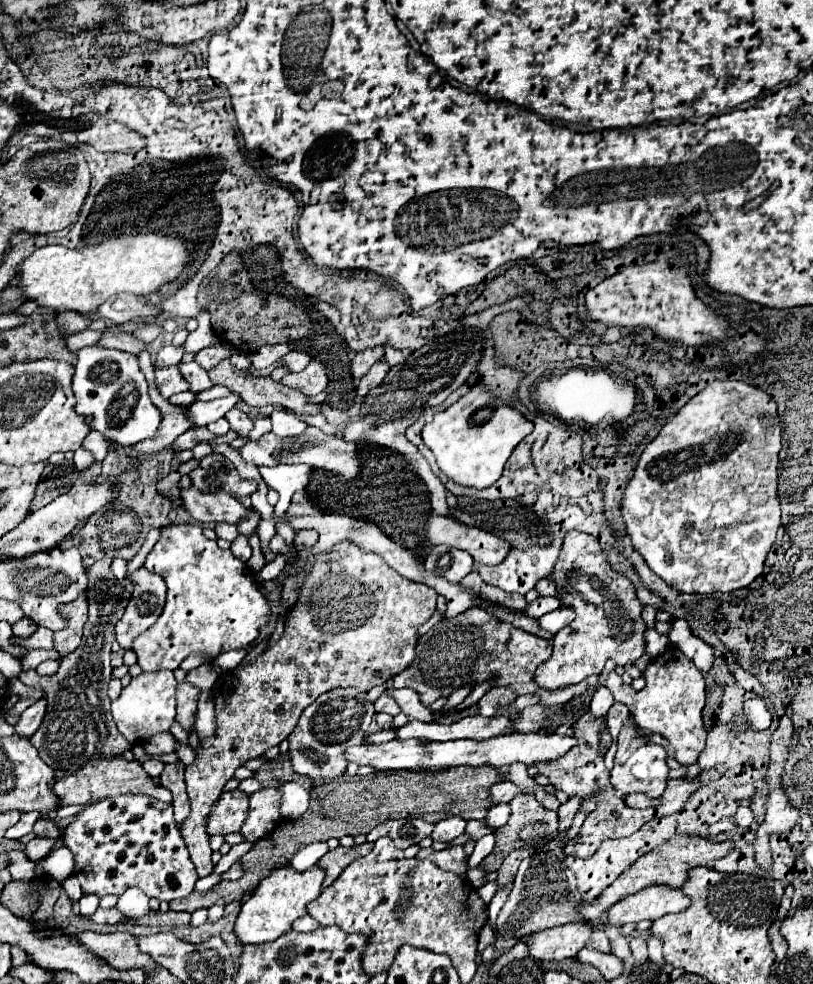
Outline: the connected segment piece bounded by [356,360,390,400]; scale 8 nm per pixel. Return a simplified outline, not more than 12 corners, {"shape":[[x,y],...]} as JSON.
{"shape":[[384,360],[368,370],[356,388],[358,398],[384,380],[390,366]]}

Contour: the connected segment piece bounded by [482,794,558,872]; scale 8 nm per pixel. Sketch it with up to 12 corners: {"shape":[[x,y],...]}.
{"shape":[[516,794],[512,814],[494,832],[496,846],[482,860],[496,872],[520,848],[550,842],[558,814],[534,794]]}

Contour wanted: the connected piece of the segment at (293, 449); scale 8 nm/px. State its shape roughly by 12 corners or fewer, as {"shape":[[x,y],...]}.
{"shape":[[308,426],[236,448],[254,466],[308,464],[354,480],[356,444]]}

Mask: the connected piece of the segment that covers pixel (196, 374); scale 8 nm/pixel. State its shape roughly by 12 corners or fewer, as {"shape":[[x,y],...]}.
{"shape":[[180,364],[194,394],[212,388],[208,372],[198,364]]}

